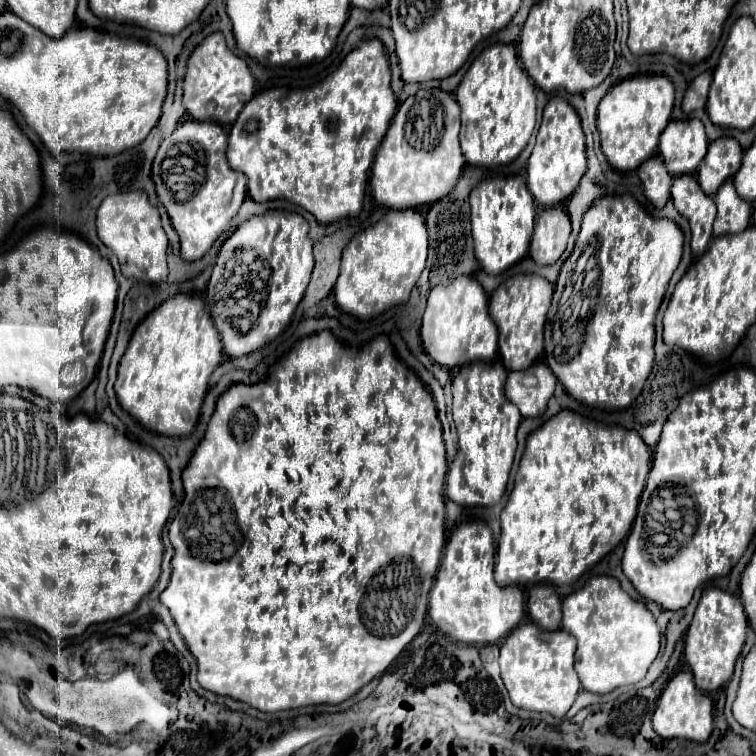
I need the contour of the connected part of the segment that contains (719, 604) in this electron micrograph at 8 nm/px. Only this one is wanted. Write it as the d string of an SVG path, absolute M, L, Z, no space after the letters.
M706 588L702 592L702 598L698 602L698 608L694 612L692 624L684 640L684 658L686 664L690 666L690 672L694 674L698 690L716 692L724 688L724 684L734 674L734 664L746 642L746 630L748 630L748 620L740 598L720 588Z

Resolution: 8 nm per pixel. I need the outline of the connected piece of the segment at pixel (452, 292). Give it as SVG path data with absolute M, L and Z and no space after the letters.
M458 276L448 286L434 286L420 328L426 354L440 366L454 370L472 362L492 362L498 354L498 328L488 314L488 296L472 276Z

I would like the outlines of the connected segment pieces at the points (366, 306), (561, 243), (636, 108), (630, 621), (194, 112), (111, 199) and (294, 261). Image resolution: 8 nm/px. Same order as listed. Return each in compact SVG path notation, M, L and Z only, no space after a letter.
M388 210L386 216L356 234L342 254L340 276L334 288L336 304L350 316L368 320L392 306L404 304L418 282L428 256L428 232L416 210Z
M562 206L544 208L534 226L534 236L530 242L530 256L540 266L554 264L566 250L570 236L570 218Z
M632 76L622 82L618 82L600 102L598 106L598 132L600 132L600 144L602 152L608 158L610 166L616 172L628 172L636 170L646 158L654 156L658 152L658 138L662 130L670 122L670 112L674 106L674 86L672 80L666 76Z
M594 576L584 588L564 598L562 630L578 640L576 672L582 688L608 694L618 686L640 682L660 648L660 632L654 616L642 602L632 600L614 576Z
M214 32L204 38L204 42L192 52L186 76L184 76L184 96L182 104L194 120L200 122L218 122L220 126L230 126L240 110L254 96L254 78L248 64L228 50L222 32Z
M122 192L106 196L98 208L98 238L116 254L122 274L126 278L136 278L142 282L160 284L168 276L166 268L166 248L168 238L160 224L160 214L156 206L150 204L146 192Z
M266 212L242 222L236 232L222 244L212 278L206 290L212 320L222 336L222 346L228 358L242 358L272 342L292 320L292 314L302 300L314 268L312 240L308 238L308 222L292 212Z

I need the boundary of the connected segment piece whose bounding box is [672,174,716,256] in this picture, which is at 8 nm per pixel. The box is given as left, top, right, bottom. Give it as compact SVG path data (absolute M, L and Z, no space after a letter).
M684 174L682 178L674 178L672 184L672 202L676 210L688 220L692 230L690 248L694 256L706 252L708 242L712 238L712 222L716 218L714 198L702 194L696 178Z

